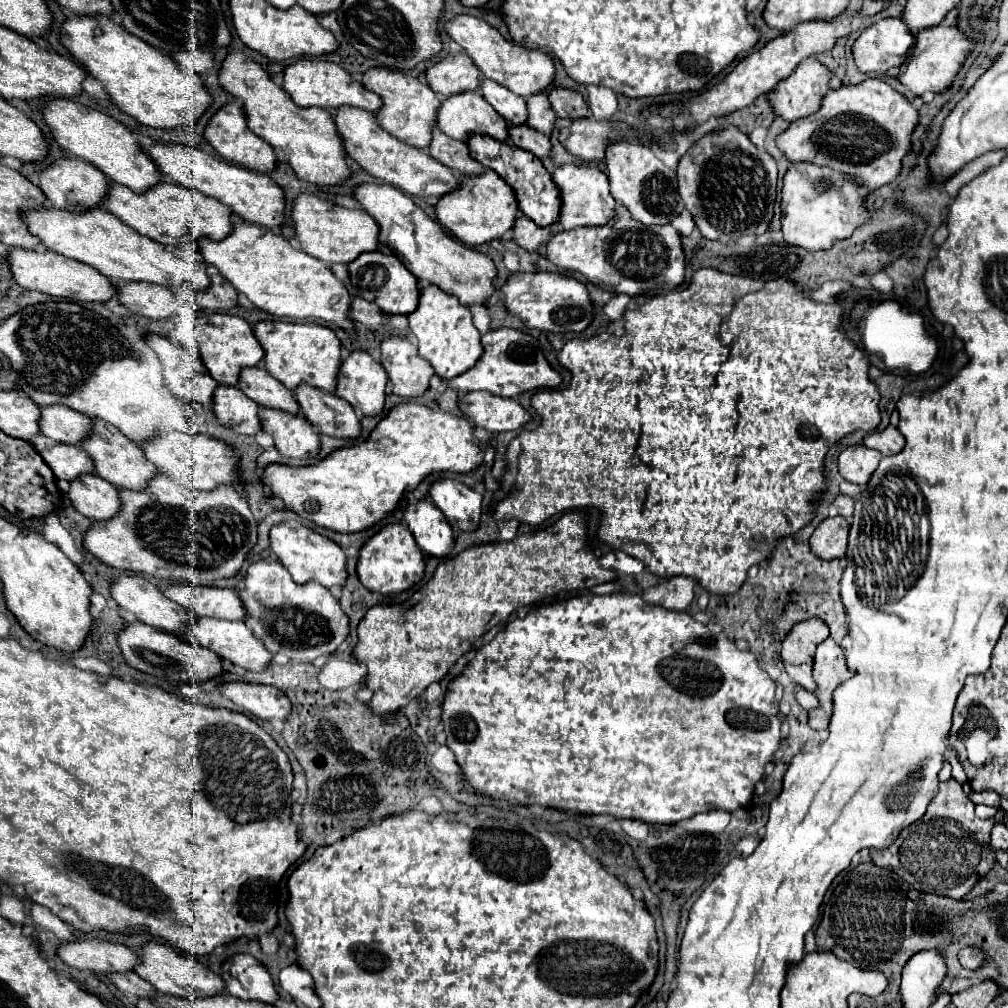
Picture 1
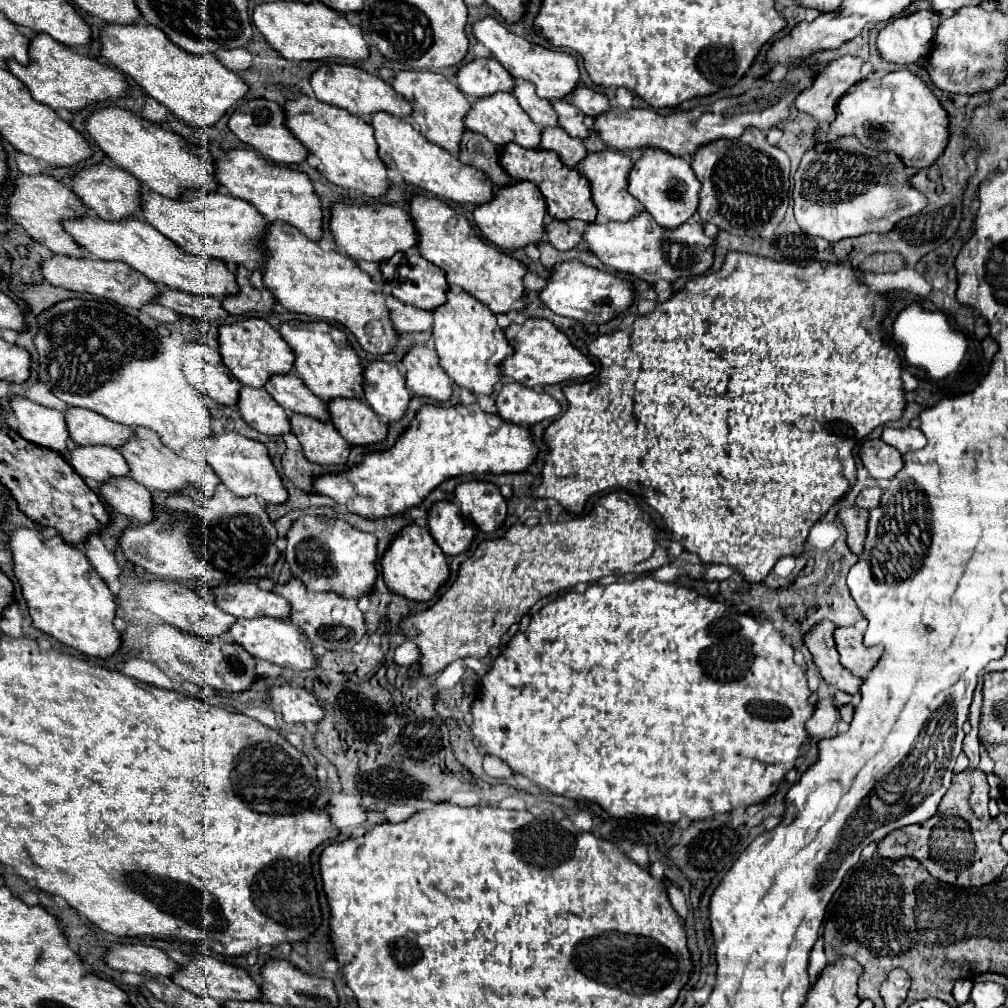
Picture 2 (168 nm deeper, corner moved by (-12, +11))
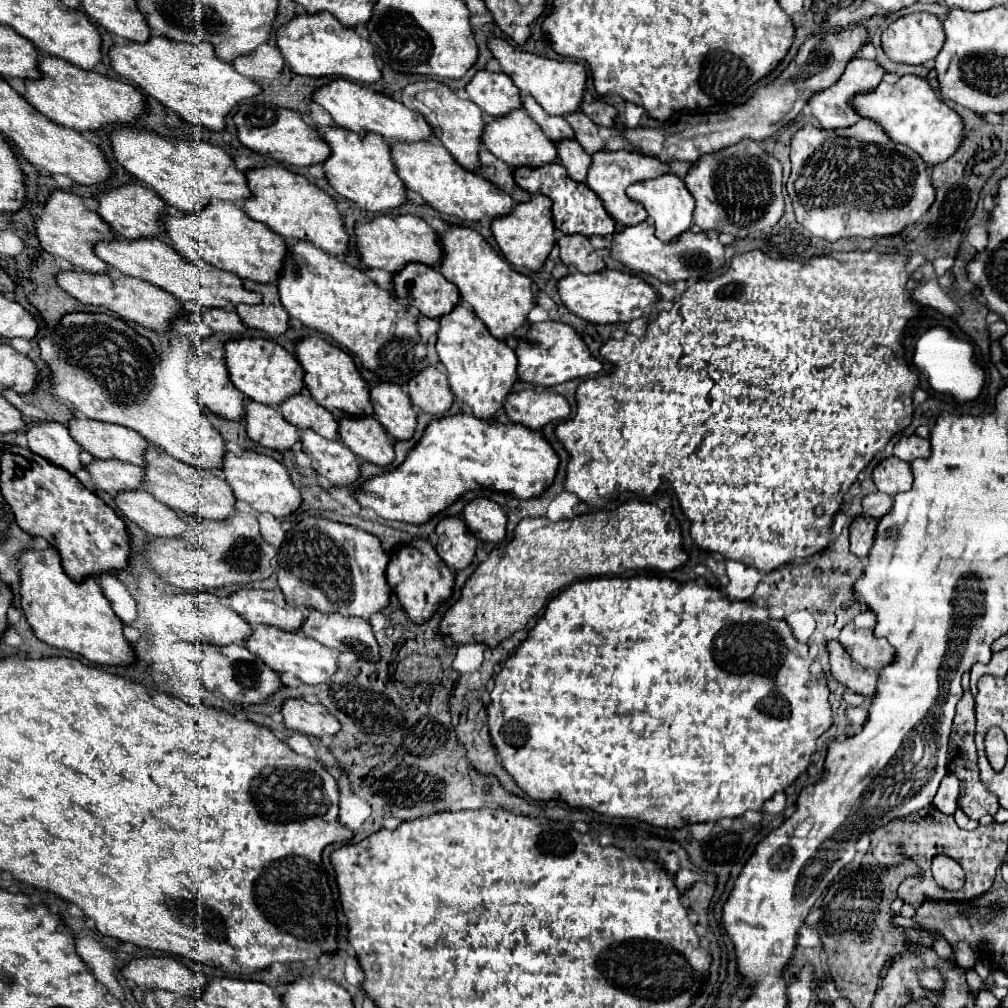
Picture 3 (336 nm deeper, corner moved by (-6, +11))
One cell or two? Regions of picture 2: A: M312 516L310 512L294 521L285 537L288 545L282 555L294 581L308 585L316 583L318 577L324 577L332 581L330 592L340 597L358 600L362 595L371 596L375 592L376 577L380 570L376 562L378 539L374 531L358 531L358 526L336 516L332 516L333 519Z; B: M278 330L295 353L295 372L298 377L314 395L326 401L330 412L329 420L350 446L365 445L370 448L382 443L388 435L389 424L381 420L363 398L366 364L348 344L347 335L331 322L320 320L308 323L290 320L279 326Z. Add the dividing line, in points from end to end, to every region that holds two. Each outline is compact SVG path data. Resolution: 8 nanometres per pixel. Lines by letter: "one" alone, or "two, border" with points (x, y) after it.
A: one
B: two, border (362, 398), (345, 397), (343, 399), (332, 399), (326, 403)

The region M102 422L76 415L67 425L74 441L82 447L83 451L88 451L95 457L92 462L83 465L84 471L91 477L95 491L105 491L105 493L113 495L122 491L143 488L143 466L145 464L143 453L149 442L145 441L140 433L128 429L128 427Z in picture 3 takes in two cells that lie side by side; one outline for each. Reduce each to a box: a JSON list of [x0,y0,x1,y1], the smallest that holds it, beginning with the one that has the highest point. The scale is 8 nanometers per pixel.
[[67,415,149,466],[83,459,143,494]]

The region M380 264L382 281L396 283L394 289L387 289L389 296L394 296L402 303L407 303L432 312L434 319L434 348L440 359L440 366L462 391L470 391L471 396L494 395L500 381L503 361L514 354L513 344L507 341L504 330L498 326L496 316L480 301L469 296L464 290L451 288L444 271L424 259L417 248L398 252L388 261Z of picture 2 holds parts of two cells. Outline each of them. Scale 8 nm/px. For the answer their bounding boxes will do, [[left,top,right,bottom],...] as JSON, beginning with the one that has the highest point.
[[380,248,449,312],[431,287,514,397]]

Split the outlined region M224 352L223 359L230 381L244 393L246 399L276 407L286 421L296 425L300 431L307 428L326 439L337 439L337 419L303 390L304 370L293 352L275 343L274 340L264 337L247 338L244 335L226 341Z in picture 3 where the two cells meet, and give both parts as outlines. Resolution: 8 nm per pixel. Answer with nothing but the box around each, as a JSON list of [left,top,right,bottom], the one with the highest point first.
[[223,335,304,407],[276,390,337,439]]

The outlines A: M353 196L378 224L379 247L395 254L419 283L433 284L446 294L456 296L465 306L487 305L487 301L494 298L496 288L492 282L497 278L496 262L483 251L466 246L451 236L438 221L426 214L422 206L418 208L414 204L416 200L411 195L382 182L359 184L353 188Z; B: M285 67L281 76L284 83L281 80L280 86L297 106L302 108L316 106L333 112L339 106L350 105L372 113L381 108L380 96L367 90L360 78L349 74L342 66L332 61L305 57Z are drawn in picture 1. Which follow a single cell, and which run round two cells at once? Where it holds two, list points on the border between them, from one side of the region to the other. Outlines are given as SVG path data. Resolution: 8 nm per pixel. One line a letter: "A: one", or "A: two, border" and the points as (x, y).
A: one
B: one

